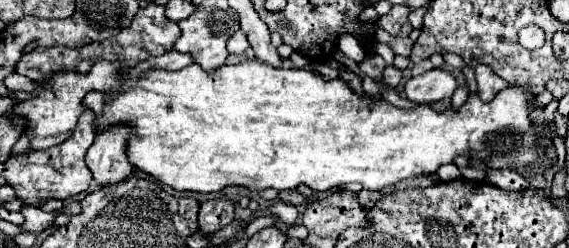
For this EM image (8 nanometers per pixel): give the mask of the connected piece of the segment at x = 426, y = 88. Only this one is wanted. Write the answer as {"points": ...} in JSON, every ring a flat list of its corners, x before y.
{"points":[[430,69,420,77,412,77,404,87,406,97,418,105,452,97,454,89,456,89,456,79,442,69]]}

